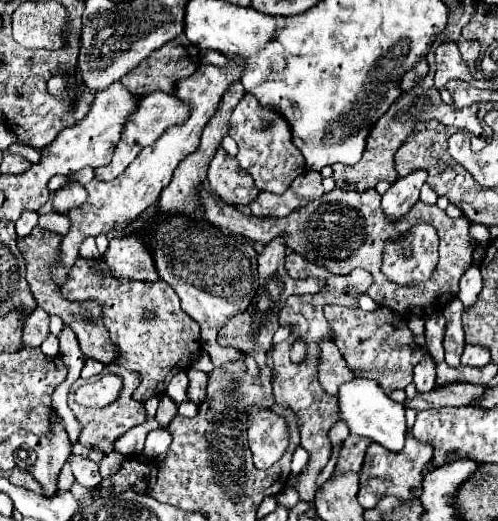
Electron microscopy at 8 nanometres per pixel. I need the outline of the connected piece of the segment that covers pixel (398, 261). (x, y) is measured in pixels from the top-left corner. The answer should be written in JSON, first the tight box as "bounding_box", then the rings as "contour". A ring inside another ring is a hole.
{"bounding_box":[383,224,439,284],"contour":[[[415,224],[395,240],[387,240],[383,248],[383,274],[395,284],[417,284],[431,278],[439,254],[439,236],[431,224]]]}

